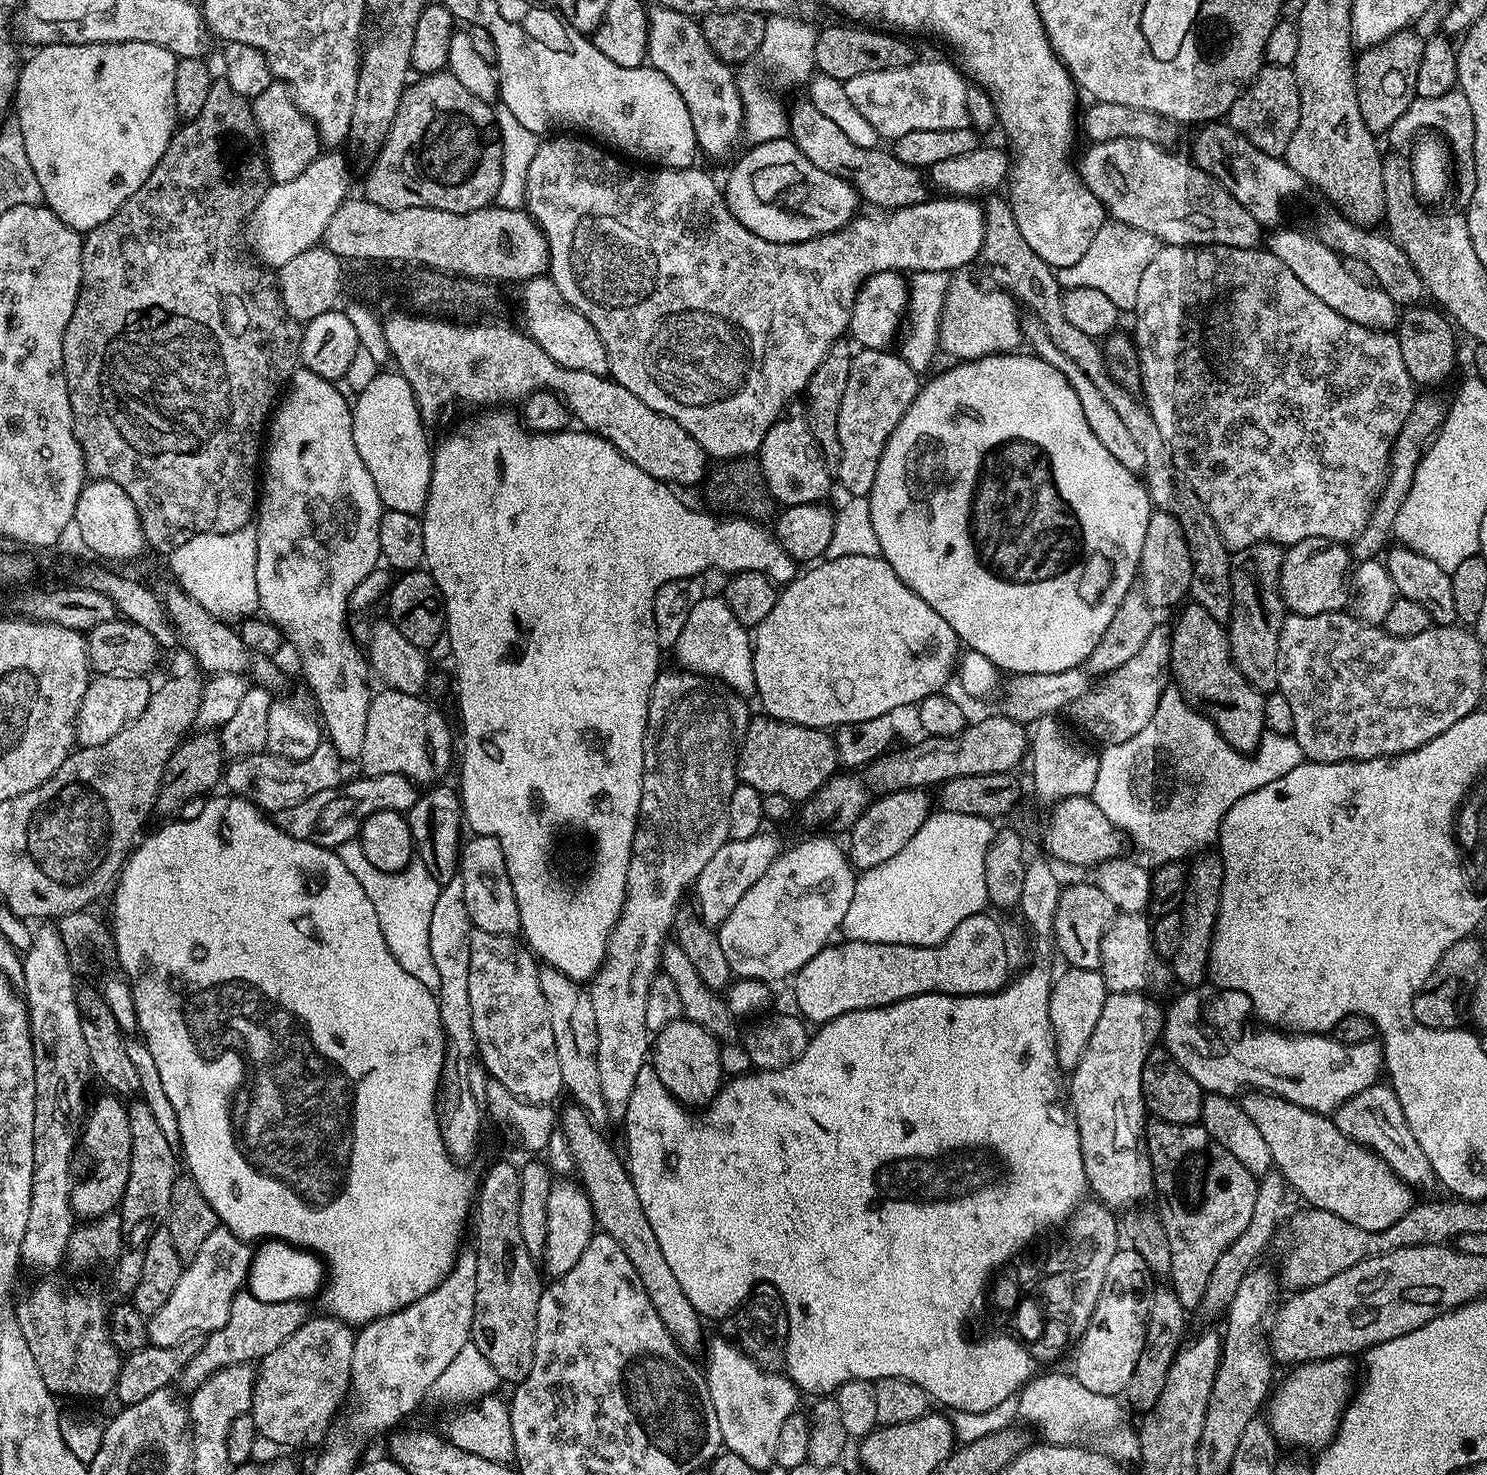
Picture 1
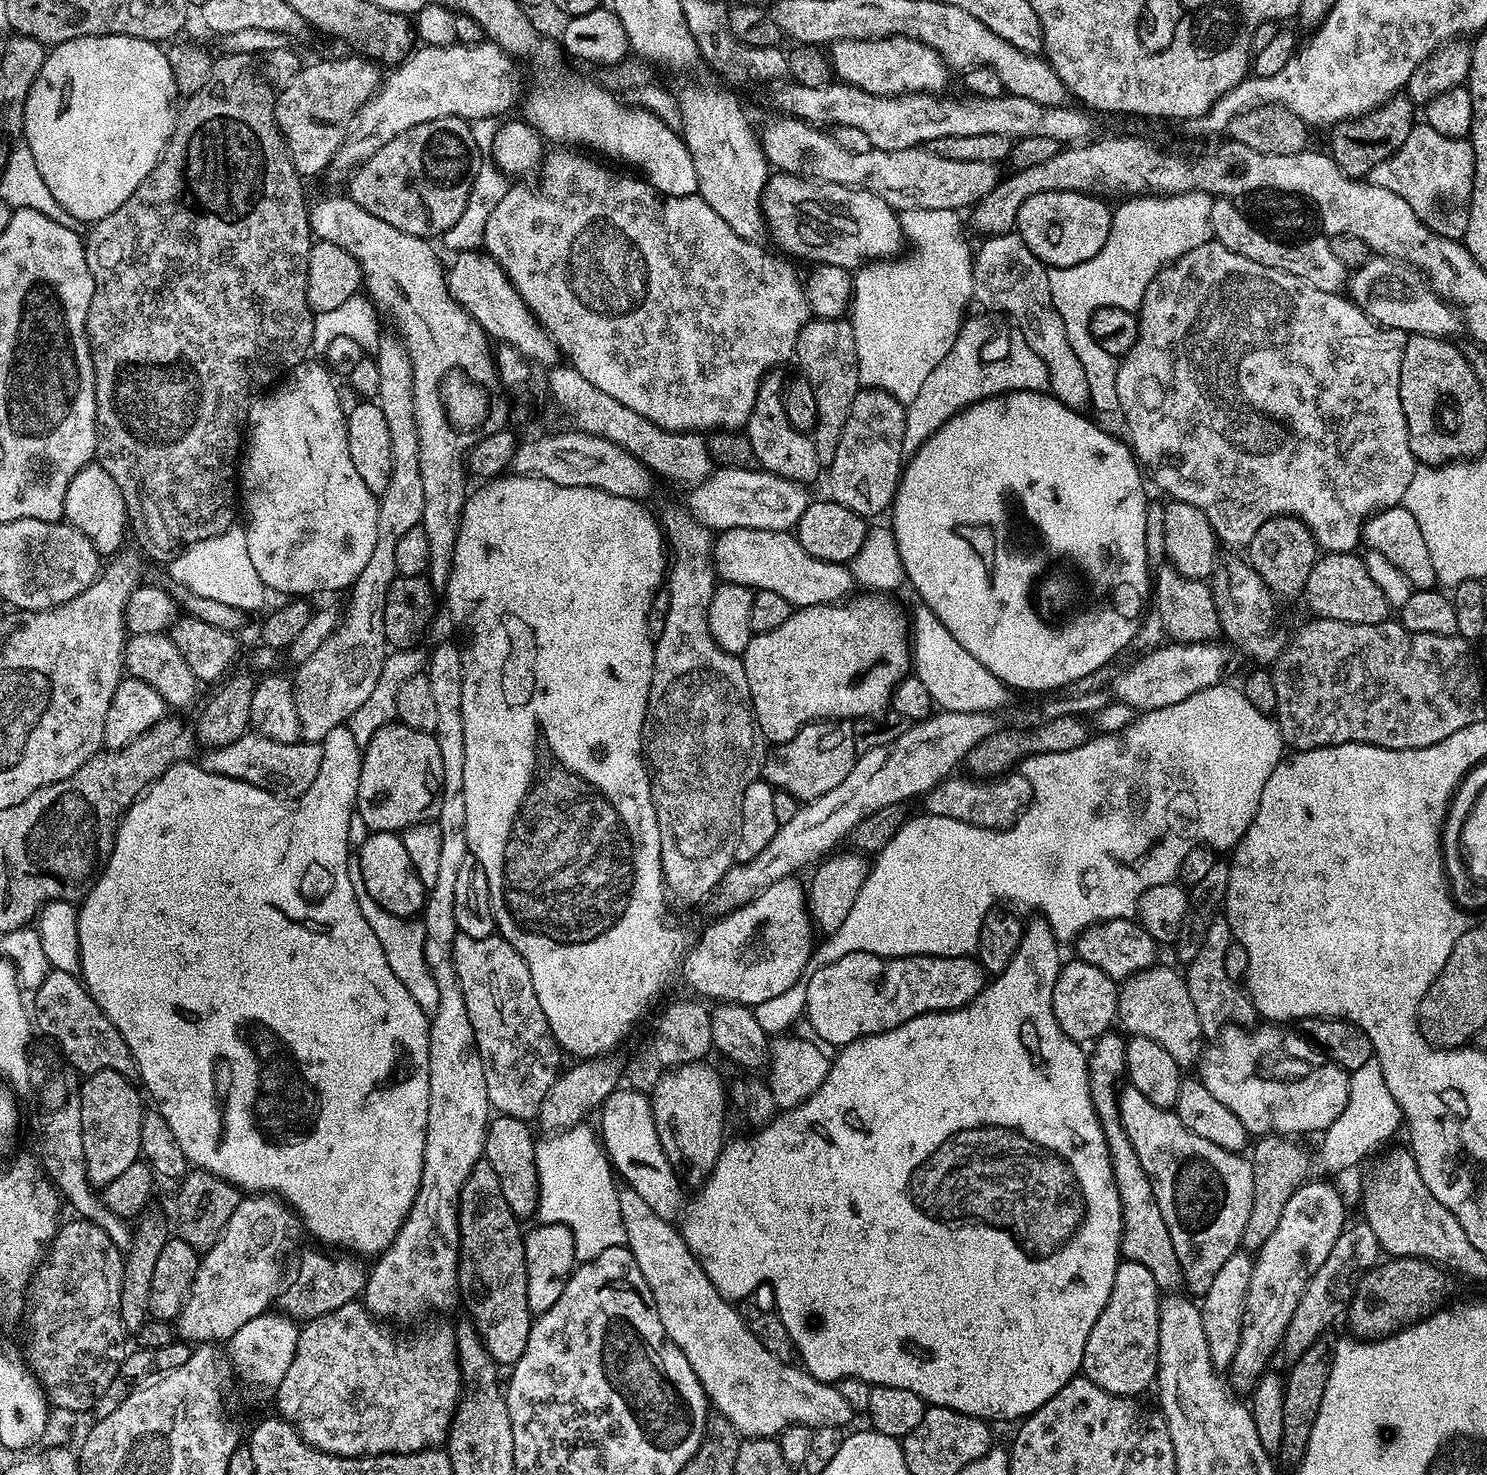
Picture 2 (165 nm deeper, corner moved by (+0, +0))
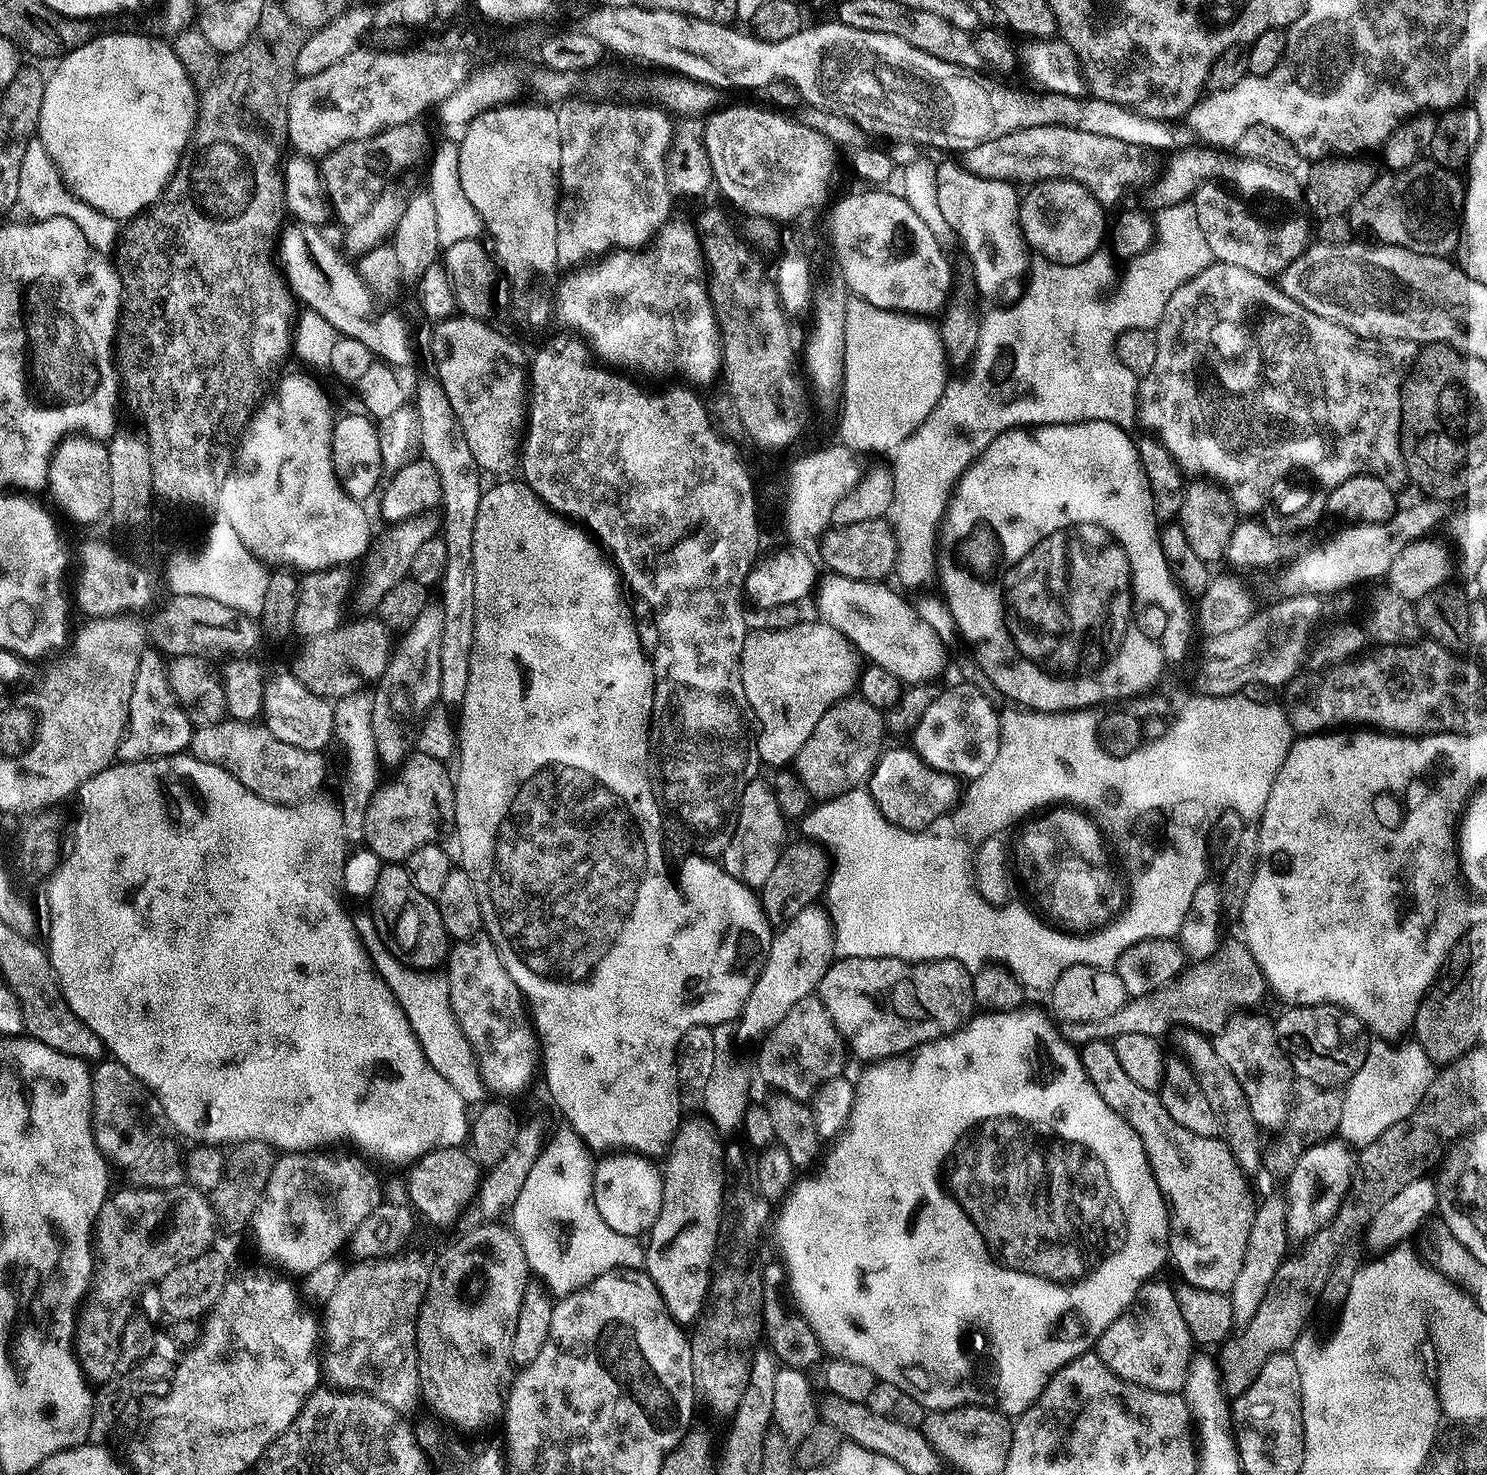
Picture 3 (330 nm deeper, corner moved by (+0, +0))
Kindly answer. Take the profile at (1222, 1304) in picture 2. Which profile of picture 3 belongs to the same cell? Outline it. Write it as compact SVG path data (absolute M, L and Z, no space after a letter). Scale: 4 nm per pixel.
M1283 1195L1268 1196L1264 1201L1256 1204L1254 1222L1250 1226L1250 1238L1246 1238L1246 1254L1242 1258L1242 1270L1238 1270L1238 1278L1234 1278L1230 1289L1233 1321L1237 1325L1248 1324L1250 1318L1254 1318L1254 1310L1258 1310L1258 1302L1266 1298L1266 1290L1270 1282L1274 1282L1274 1274L1278 1266L1284 1263L1289 1253L1290 1237L1286 1226L1285 1207L1286 1200Z

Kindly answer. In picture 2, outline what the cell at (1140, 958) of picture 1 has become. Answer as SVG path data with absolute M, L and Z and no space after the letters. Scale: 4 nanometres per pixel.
M1160 967L1142 970L1119 985L1120 997L1116 1007L1118 1024L1125 1028L1123 1031L1129 1037L1141 1036L1150 1038L1150 1042L1158 1042L1158 1046L1162 1046L1162 1050L1178 1062L1181 1070L1188 1070L1191 1064L1193 1067L1199 1061L1206 1037L1194 1011L1194 1002L1190 1002L1187 979L1172 968Z

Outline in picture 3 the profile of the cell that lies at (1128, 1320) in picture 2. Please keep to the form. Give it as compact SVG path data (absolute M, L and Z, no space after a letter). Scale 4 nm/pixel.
M1153 1278L1140 1288L1132 1305L1100 1335L1094 1349L1118 1378L1150 1390L1175 1393L1184 1387L1193 1350L1194 1341L1178 1310L1175 1291L1160 1278Z

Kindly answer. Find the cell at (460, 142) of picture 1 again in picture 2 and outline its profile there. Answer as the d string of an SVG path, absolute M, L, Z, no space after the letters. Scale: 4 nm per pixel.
M457 116L434 118L430 122L410 126L410 130L398 134L398 138L390 138L390 142L386 142L386 146L382 146L382 150L378 150L369 160L357 164L351 173L351 176L353 175L352 181L349 182L346 192L354 202L358 202L358 206L362 206L362 210L374 214L374 218L382 218L382 222L390 222L390 226L394 226L406 234L414 234L425 238L433 238L432 236L440 238L443 237L446 230L450 230L450 226L454 226L454 222L458 222L458 218L462 218L462 210L466 210L466 202L468 197L472 195L472 182L478 171L478 163L476 164L475 158L472 157L472 152L474 153L474 145L469 121L462 120Z

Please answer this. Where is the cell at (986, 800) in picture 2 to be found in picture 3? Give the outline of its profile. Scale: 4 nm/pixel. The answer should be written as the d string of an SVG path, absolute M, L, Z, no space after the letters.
M908 746L881 751L880 759L866 781L868 793L881 814L907 832L920 832L939 816L952 811L962 799L960 784L957 777L928 767Z

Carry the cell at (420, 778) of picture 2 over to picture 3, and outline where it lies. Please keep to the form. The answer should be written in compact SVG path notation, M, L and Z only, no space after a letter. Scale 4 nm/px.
M413 751L399 765L400 773L389 784L381 783L370 798L365 818L363 843L382 862L404 862L418 846L443 841L443 836L453 831L456 822L456 789L453 777L447 772L445 761L435 760L426 754Z

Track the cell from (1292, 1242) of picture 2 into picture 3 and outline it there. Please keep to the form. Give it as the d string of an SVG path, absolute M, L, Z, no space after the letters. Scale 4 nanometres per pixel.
M1333 1138L1324 1141L1323 1144L1312 1144L1298 1160L1298 1166L1288 1176L1286 1181L1286 1226L1288 1235L1293 1241L1303 1242L1310 1239L1315 1232L1321 1232L1336 1217L1336 1211L1342 1206L1342 1202L1348 1197L1348 1190L1352 1187L1352 1174L1354 1171L1354 1152L1348 1144Z

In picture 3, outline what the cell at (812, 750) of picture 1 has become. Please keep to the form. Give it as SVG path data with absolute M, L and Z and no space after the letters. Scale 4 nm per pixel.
M859 698L839 700L818 718L818 726L806 738L794 761L796 777L813 801L823 802L861 787L880 759L880 738L886 734L881 709Z

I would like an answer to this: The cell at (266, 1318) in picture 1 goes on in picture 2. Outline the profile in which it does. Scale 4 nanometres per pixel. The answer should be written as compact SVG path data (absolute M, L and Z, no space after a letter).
M347 1250L320 1251L324 1252L308 1252L301 1258L300 1273L285 1283L278 1297L279 1311L297 1322L313 1320L338 1310L338 1306L359 1301L368 1281L369 1269L359 1255Z

